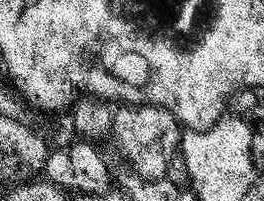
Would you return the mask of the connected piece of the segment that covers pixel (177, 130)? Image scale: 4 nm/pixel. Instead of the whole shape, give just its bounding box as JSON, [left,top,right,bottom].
[110,104,183,180]

